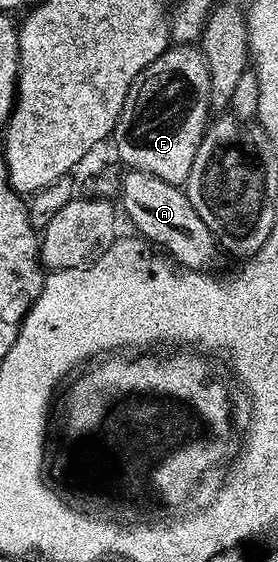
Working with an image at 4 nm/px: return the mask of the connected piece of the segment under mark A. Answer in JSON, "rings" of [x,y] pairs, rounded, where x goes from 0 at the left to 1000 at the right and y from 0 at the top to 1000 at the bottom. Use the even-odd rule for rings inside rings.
{"rings":[[[450,304],[424,327],[424,354],[460,383],[460,391],[493,406],[500,418],[565,443],[586,445],[644,475],[701,484],[748,484],[799,457],[799,443],[777,432],[777,420],[712,388],[712,374],[683,367],[673,340],[644,327],[583,324],[547,310]]]}

